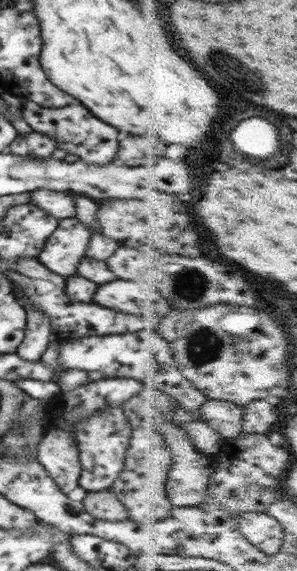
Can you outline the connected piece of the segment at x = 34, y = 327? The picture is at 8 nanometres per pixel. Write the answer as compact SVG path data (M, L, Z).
M21 301L27 314L25 336L18 345L17 355L26 361L38 361L52 341L50 320L32 304Z

